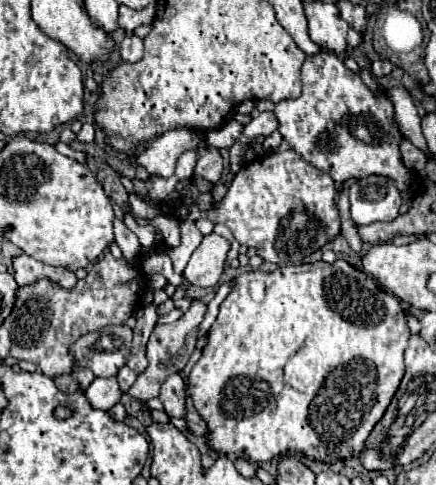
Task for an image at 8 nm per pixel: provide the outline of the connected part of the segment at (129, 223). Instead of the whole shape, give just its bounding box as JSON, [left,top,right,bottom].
[123,213,156,250]

